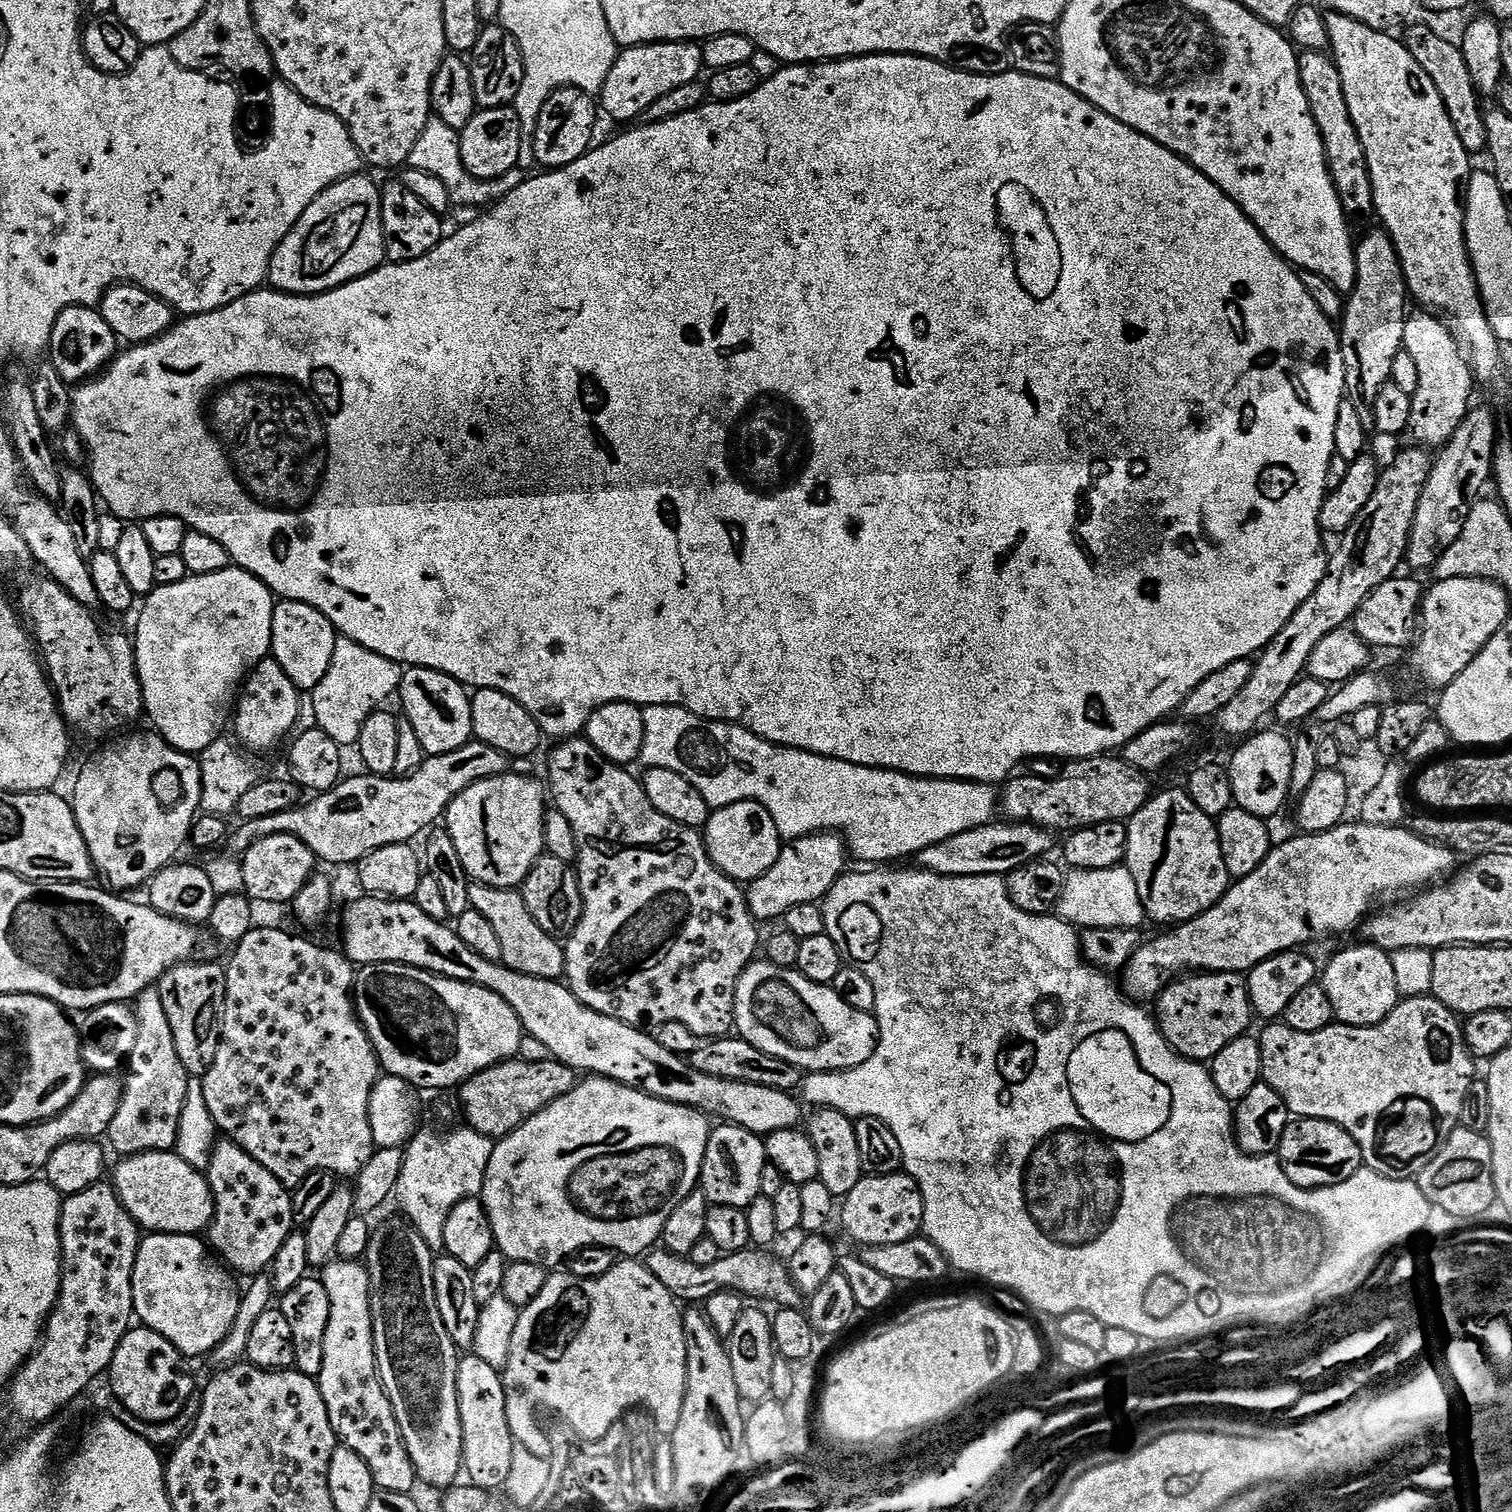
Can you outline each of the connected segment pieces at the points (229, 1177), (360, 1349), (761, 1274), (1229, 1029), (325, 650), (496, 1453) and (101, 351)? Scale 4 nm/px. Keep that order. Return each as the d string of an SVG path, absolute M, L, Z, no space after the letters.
M227 1138L217 1143L206 1175L216 1203L212 1223L206 1229L206 1240L211 1251L233 1273L245 1272L248 1278L267 1273L282 1244L294 1231L296 1215L292 1192L285 1184L278 1182L278 1178L270 1174L262 1162L254 1162L242 1146Z
M333 1258L322 1268L322 1279L326 1294L330 1294L330 1322L326 1325L326 1342L322 1346L322 1370L318 1383L326 1402L330 1426L334 1426L337 1441L343 1447L354 1450L358 1458L370 1466L370 1474L379 1491L412 1492L415 1484L418 1484L414 1462L410 1462L402 1430L398 1430L398 1418L394 1418L394 1406L384 1389L380 1367L376 1365L372 1329L372 1279L368 1276L367 1267L360 1260Z
M656 1246L647 1253L646 1263L650 1274L654 1274L666 1290L670 1290L672 1297L688 1306L699 1305L719 1292L738 1292L748 1298L764 1296L767 1301L776 1301L785 1308L799 1309L802 1304L802 1293L793 1283L787 1263L768 1250L730 1252L721 1255L720 1260L710 1266L698 1266L698 1262L690 1258L674 1254L669 1248Z
M1238 972L1188 974L1169 984L1154 1004L1154 1019L1166 1042L1187 1060L1210 1062L1234 1038L1245 1035L1254 1021L1248 981Z
M281 599L274 610L272 623L272 651L271 659L286 670L286 678L294 682L294 686L301 692L313 692L326 678L326 670L330 670L330 662L334 658L334 646L338 639L335 626L314 606L297 600Z
M475 1354L461 1355L458 1366L458 1408L462 1414L464 1439L463 1471L471 1483L489 1490L503 1489L510 1476L516 1441L512 1439L504 1377L494 1366Z
M77 306L62 310L54 322L50 361L69 386L79 385L104 371L118 355L118 337L101 312L92 306Z

